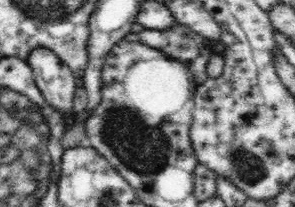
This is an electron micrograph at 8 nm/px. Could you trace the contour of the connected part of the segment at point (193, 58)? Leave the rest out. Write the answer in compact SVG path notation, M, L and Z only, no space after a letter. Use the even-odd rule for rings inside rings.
M178 24L168 31L145 29L137 34L142 44L150 48L161 49L168 57L178 60L194 76L195 84L206 82L208 60L213 54L208 39L192 31L185 25Z

